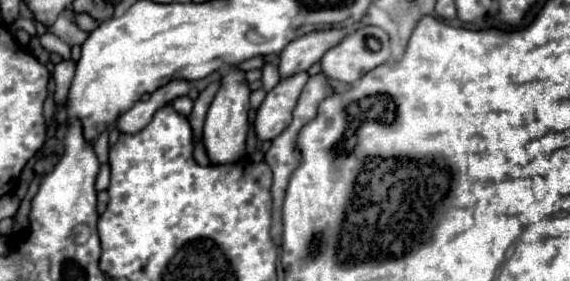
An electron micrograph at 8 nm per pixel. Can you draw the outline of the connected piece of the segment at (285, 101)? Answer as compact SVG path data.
M307 73L293 75L289 79L283 79L277 87L273 87L267 93L255 117L255 133L259 141L271 141L291 125L293 107L307 79L309 79Z

